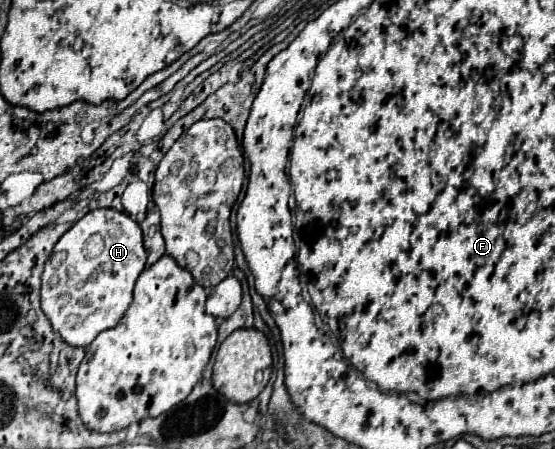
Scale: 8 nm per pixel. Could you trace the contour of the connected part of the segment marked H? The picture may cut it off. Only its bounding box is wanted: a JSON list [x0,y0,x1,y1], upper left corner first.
[42,208,146,348]

